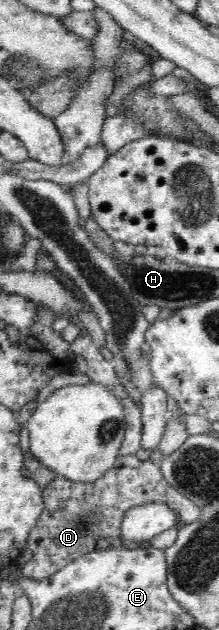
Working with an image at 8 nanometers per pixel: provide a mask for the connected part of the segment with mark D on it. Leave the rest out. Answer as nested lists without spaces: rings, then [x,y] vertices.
[[[121,454],[113,468],[93,481],[81,482],[56,475],[43,489],[42,499],[41,516],[38,516],[27,542],[33,557],[21,572],[33,580],[54,576],[85,553],[95,552],[100,538],[119,538],[123,514],[143,502],[161,500],[171,505],[183,525],[195,522],[203,514],[201,507],[166,481],[160,465],[150,460],[142,461],[137,455]]]

